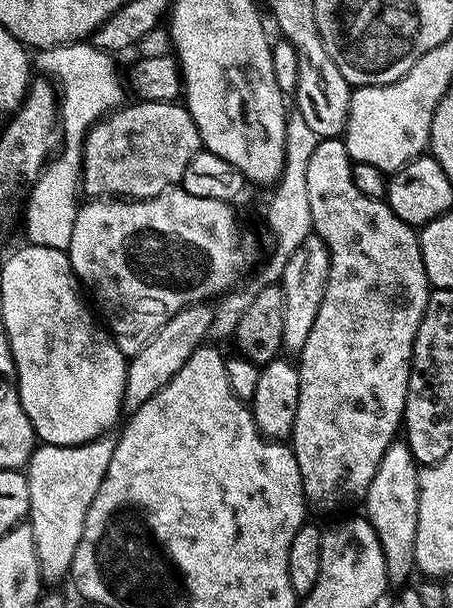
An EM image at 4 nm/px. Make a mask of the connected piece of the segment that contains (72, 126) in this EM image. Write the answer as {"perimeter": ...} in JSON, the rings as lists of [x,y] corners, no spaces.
{"perimeter":[[[87,39],[54,45],[34,54],[34,68],[50,79],[57,90],[60,135],[58,149],[52,153],[25,197],[27,211],[23,215],[23,229],[27,232],[26,240],[32,245],[66,251],[69,239],[73,239],[73,223],[81,204],[83,139],[91,126],[115,112],[125,101],[125,81],[115,61],[112,54],[98,49]]]}

